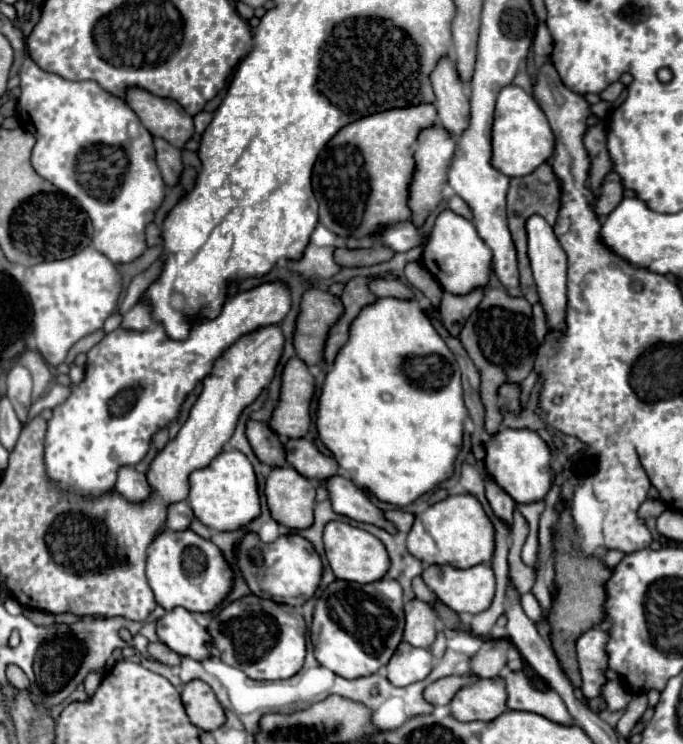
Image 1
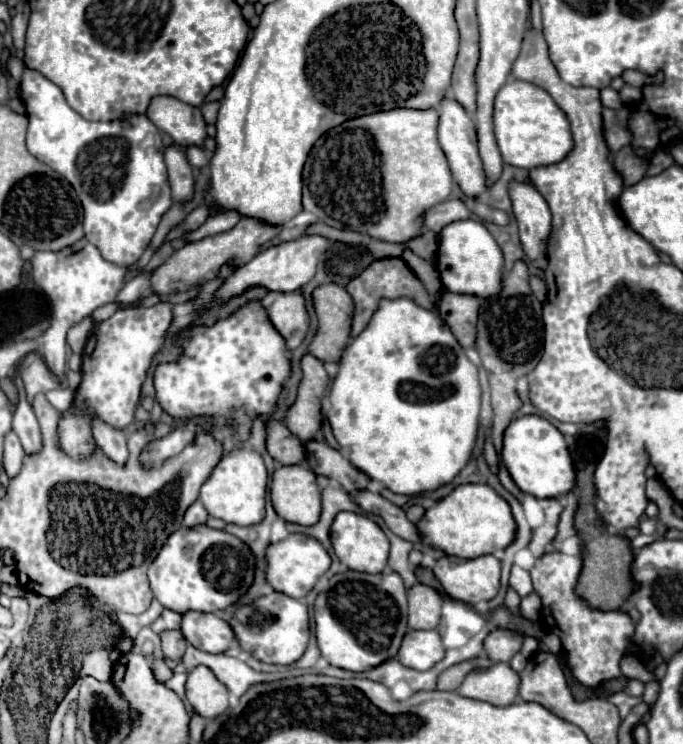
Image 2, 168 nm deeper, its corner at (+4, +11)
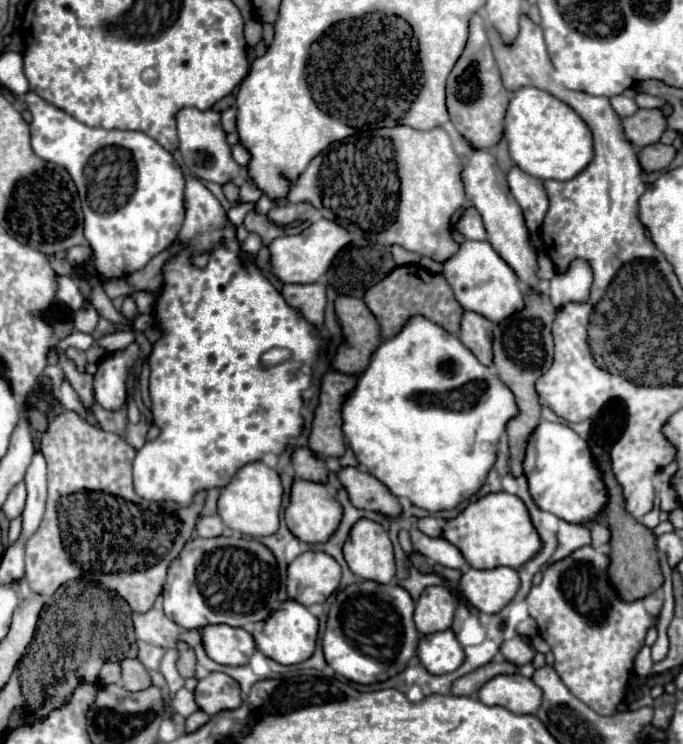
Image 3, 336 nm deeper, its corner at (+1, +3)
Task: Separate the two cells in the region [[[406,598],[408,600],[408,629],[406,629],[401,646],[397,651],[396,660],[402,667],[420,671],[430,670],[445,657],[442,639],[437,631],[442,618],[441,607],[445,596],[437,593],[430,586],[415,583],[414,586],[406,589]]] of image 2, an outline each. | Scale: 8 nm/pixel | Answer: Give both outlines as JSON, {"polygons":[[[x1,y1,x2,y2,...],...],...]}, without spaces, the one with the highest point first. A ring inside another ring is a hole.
{"polygons":[[[415,583,406,589,408,600,408,629,438,629,442,618,441,607,445,596,437,593,430,586]],[[406,629,396,660,402,667,424,671,433,668,443,657,445,657,445,650,436,629]]]}

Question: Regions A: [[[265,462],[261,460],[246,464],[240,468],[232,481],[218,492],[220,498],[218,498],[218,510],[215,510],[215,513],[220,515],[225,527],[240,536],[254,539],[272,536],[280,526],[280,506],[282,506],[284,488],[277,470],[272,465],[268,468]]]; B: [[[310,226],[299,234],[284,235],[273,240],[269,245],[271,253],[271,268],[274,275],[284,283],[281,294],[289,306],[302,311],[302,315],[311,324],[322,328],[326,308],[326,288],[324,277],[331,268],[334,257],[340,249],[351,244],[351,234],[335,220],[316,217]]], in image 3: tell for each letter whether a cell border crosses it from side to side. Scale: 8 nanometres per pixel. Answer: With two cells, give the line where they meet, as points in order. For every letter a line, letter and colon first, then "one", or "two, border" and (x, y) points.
A: one
B: two, border (323, 280), (309, 283), (284, 283)

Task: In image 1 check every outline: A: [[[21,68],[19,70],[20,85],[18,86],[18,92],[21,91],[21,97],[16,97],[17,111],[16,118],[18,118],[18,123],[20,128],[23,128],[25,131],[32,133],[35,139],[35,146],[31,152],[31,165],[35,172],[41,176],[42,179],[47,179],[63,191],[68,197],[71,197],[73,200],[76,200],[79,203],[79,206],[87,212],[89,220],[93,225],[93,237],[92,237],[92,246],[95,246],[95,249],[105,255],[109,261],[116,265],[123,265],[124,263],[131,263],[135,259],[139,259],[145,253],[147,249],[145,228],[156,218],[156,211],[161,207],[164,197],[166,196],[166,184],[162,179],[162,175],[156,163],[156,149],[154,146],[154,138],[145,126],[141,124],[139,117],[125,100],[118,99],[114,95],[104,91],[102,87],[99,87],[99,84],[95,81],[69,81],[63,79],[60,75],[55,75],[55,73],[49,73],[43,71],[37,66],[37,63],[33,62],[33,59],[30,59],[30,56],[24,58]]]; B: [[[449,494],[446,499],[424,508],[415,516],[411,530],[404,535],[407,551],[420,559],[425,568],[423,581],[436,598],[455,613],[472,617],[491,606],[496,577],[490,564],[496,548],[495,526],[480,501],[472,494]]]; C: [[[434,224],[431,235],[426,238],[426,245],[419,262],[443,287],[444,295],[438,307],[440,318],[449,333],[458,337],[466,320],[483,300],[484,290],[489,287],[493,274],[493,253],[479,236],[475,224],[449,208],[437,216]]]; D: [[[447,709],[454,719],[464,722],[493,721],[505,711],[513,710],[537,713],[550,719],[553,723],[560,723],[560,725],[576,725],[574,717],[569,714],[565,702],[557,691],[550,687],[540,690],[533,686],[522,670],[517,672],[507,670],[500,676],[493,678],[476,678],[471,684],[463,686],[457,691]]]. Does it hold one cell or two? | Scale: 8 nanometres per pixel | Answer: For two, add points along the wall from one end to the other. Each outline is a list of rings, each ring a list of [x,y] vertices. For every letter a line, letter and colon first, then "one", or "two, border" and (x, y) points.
A: one
B: two, border (489, 564), (480, 562), (467, 568), (459, 568), (449, 564), (429, 564), (425, 566)
C: two, border (483, 290), (480, 287), (475, 287), (464, 294), (454, 294), (451, 291), (444, 292)
D: two, border (503, 674), (505, 693), (507, 695), (506, 707), (508, 709)

